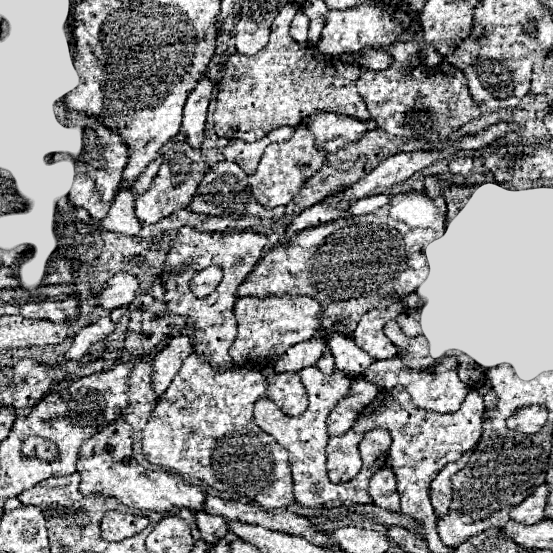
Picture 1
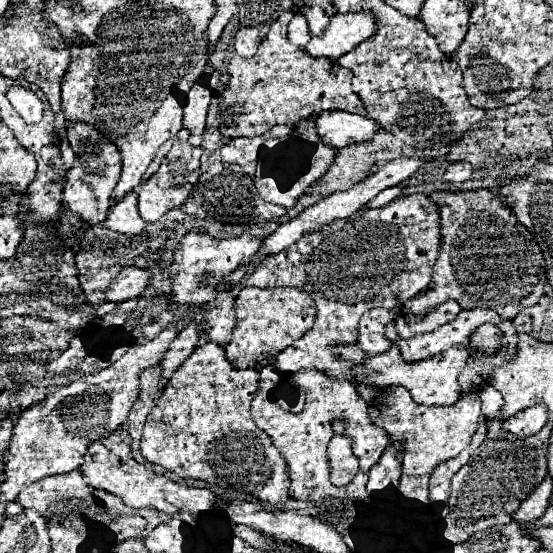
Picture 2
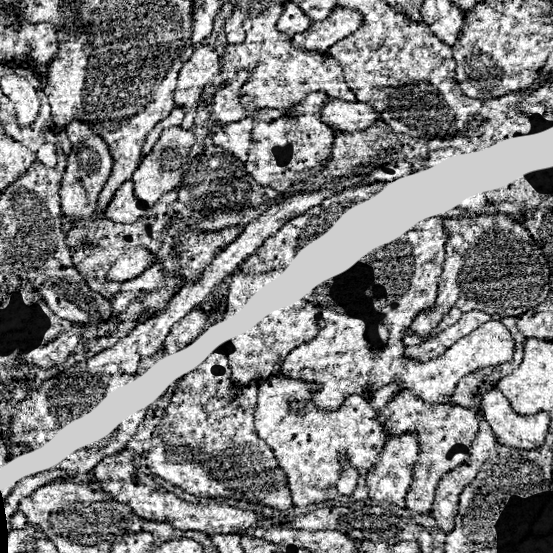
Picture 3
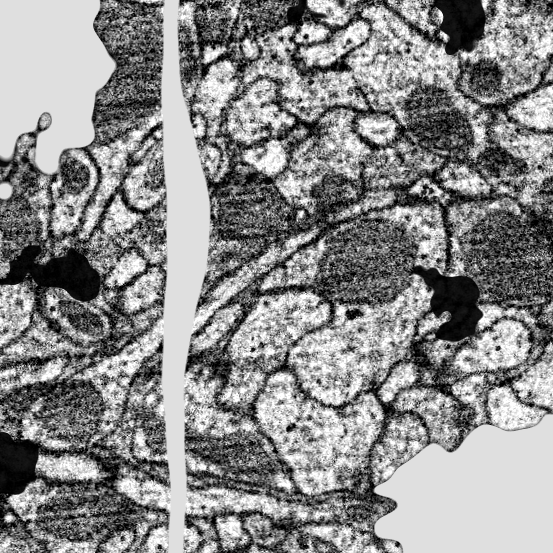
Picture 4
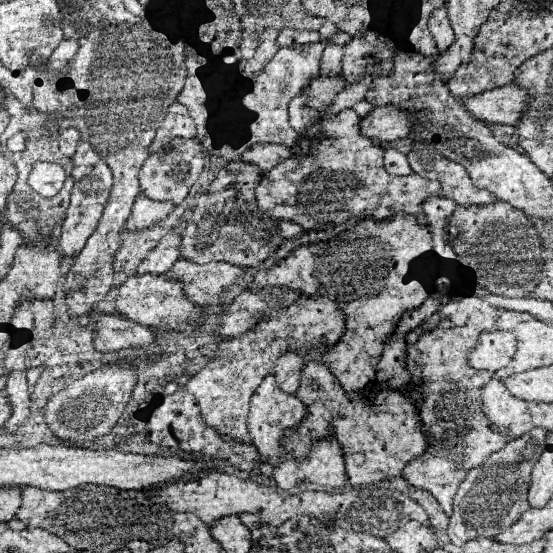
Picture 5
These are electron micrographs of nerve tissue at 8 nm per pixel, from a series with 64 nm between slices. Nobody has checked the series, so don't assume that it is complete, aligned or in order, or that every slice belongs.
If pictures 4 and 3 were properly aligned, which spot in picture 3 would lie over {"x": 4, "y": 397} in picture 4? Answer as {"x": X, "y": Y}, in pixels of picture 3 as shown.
{"x": 8, "y": 383}

